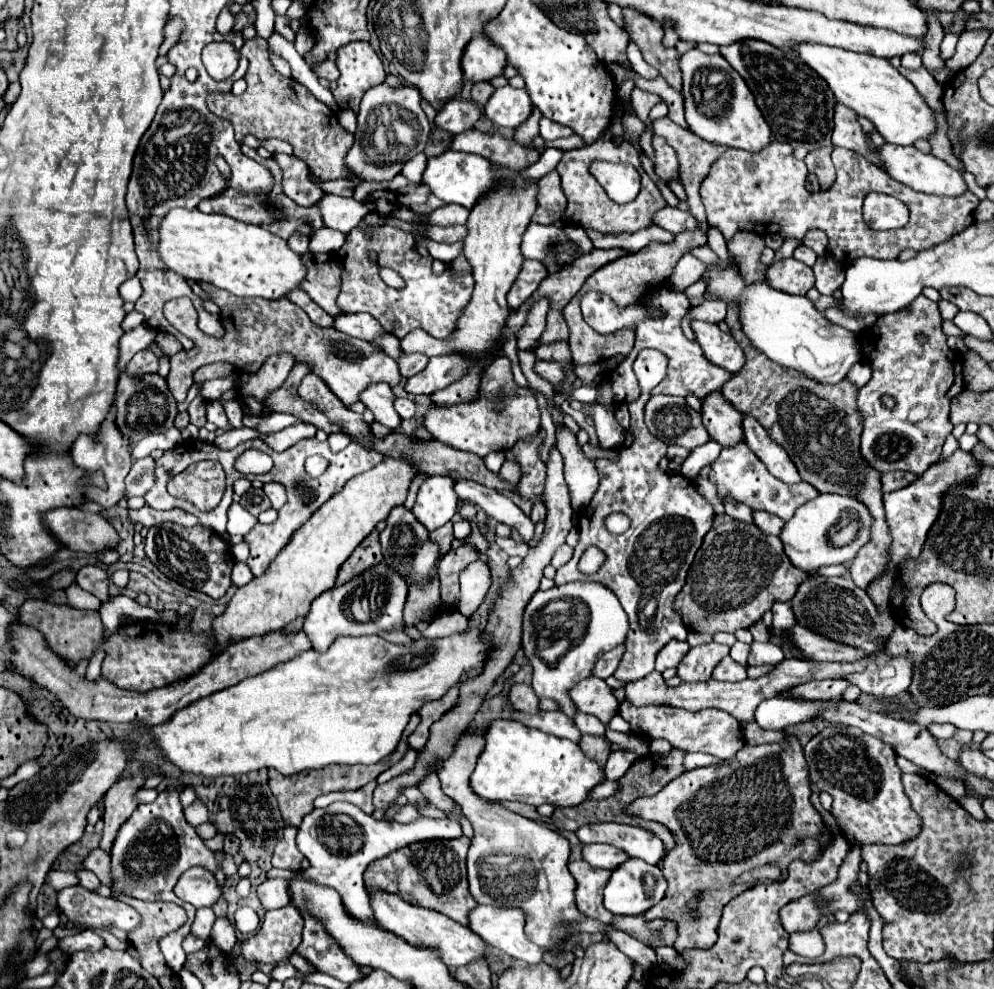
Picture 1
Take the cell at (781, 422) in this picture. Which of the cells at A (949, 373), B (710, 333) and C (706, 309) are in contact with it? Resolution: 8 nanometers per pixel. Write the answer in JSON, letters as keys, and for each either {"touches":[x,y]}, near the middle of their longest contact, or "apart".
{"A":{"touches":[859,437]},"B":{"touches":[741,349]},"C":{"touches":[726,313]}}

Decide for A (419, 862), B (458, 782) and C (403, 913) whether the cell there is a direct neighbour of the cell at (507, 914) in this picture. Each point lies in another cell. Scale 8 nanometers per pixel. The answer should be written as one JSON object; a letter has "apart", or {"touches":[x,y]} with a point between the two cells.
{"A":{"touches":[469,914]},"B":{"touches":[526,921]},"C":{"touches":[475,932]}}

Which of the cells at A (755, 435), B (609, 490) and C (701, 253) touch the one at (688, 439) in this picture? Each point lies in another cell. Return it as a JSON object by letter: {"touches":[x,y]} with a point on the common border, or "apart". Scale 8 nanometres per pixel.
{"A":"apart","B":{"touches":[647,426]},"C":"apart"}

